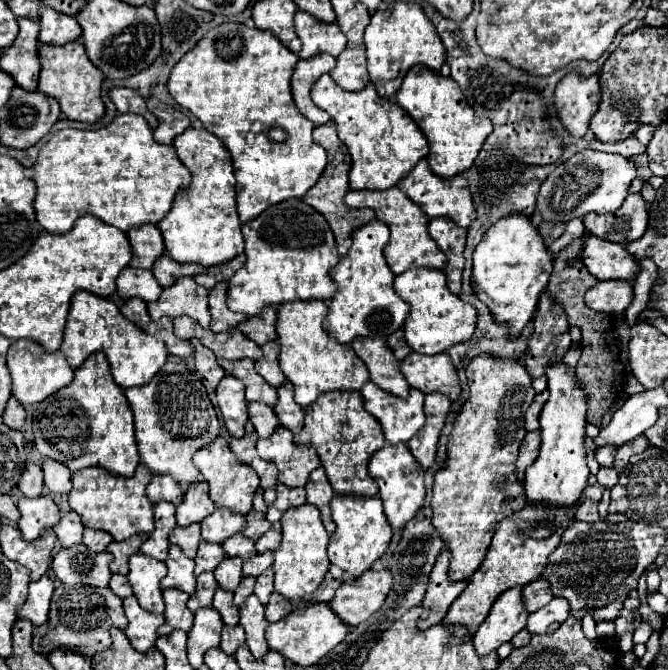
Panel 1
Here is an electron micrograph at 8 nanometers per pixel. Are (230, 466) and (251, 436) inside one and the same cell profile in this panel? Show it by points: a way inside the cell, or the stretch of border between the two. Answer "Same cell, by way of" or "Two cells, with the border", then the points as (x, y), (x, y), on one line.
Two cells, with the border (229, 437), (228, 444), (235, 457), (240, 459), (240, 462), (251, 466), (255, 471)

